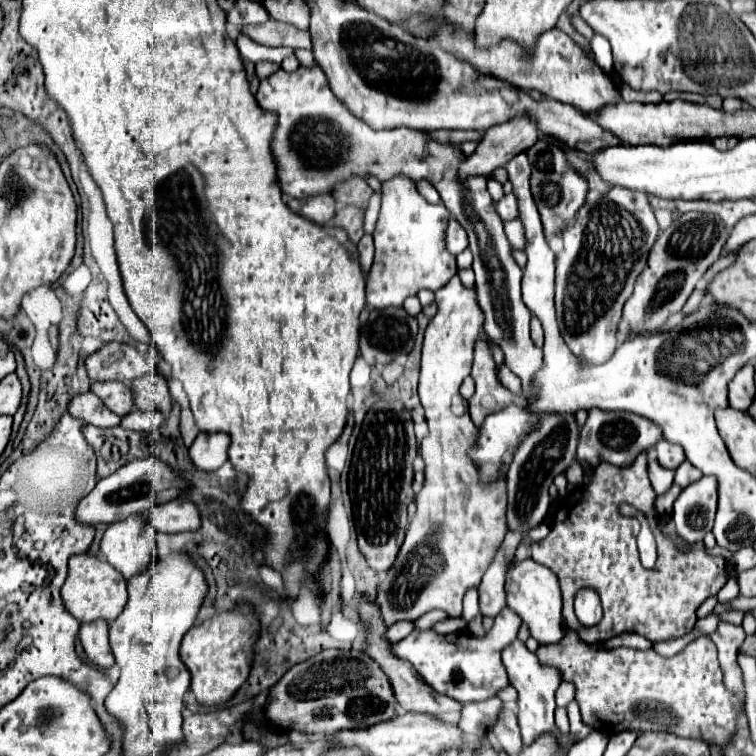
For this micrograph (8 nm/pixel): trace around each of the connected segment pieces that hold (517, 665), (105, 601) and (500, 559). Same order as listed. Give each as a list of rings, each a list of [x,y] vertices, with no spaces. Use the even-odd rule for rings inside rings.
[[[516,639],[510,647],[506,647],[506,651],[502,653],[502,661],[508,671],[510,685],[518,691],[518,727],[522,733],[522,741],[524,741],[524,745],[530,745],[538,735],[556,731],[554,691],[562,683],[562,671],[558,671],[556,667],[550,667],[550,665],[542,665],[538,661],[538,657],[534,653],[530,653],[520,639]]]
[[[92,553],[72,555],[68,561],[68,577],[62,585],[62,601],[64,601],[64,607],[80,623],[90,623],[94,619],[112,621],[122,611],[122,605],[126,605],[128,601],[126,579],[118,575],[118,571],[114,571],[114,567],[102,557],[96,557]]]
[[[508,531],[506,539],[500,545],[500,551],[496,553],[494,561],[486,569],[480,585],[478,585],[478,595],[480,595],[480,611],[482,615],[496,617],[504,607],[506,607],[506,593],[504,593],[504,575],[506,575],[506,565],[508,559],[514,557],[514,551],[520,543],[520,535]]]

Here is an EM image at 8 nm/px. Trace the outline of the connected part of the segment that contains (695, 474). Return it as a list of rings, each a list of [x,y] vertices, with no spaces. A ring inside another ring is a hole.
[[[684,461],[678,469],[676,469],[676,475],[674,475],[674,483],[678,483],[682,489],[694,481],[698,481],[702,477],[702,471],[698,471],[694,465],[690,465],[688,461]]]

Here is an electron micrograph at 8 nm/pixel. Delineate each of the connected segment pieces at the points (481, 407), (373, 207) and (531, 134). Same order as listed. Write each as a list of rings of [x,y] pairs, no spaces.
[[[480,335],[474,349],[474,365],[472,365],[472,377],[476,381],[476,393],[470,397],[470,417],[476,427],[480,427],[492,411],[500,411],[506,405],[520,405],[526,407],[526,399],[520,395],[510,393],[500,381],[498,381],[498,367],[492,359],[490,339],[486,335]]]
[[[372,193],[370,201],[368,201],[368,209],[366,209],[366,219],[364,219],[364,231],[372,233],[376,219],[378,219],[378,211],[380,211],[380,193]]]
[[[518,117],[486,131],[476,151],[462,159],[458,179],[466,181],[470,175],[490,177],[498,167],[504,167],[512,155],[532,147],[538,141],[538,127],[530,117]]]

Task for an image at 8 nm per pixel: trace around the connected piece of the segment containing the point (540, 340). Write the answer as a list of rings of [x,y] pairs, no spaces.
[[[532,317],[530,321],[530,335],[532,335],[532,341],[536,347],[542,347],[544,345],[544,333],[542,333],[542,325],[536,317]]]

